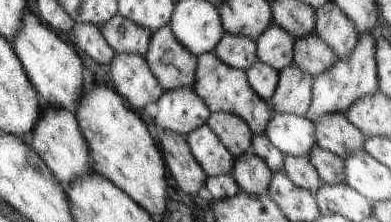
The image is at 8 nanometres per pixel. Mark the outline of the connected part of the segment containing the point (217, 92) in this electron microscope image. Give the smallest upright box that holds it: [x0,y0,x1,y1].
[193,51,273,135]

